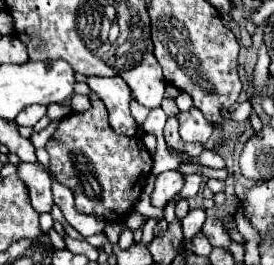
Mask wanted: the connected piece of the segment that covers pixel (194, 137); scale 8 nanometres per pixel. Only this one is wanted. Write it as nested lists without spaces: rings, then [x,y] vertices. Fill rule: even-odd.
[[[190,108],[188,112],[180,112],[178,120],[180,120],[180,136],[184,142],[204,144],[216,130],[216,126],[212,122],[208,122],[198,108]]]

